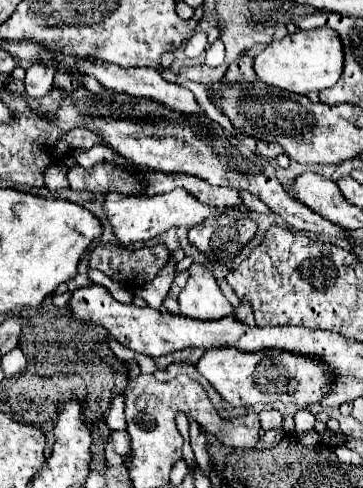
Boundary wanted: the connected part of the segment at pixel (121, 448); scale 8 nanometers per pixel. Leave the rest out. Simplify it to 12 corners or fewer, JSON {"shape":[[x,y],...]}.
{"shape":[[111,432],[115,452],[129,454],[129,436],[125,432]]}

